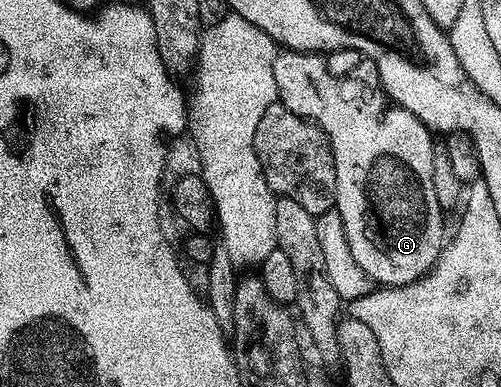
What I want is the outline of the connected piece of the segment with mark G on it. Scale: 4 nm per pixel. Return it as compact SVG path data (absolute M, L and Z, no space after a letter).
M281 48L274 55L274 83L276 84L276 96L279 104L285 105L294 115L306 117L313 121L320 130L328 136L328 141L332 144L332 158L334 159L334 171L336 172L336 203L334 208L342 215L342 236L350 243L350 252L354 254L354 260L358 262L358 267L366 271L366 275L377 286L388 285L387 287L399 287L408 285L412 281L419 281L440 258L440 250L446 244L446 233L444 237L444 217L445 210L440 208L438 198L434 196L434 159L432 158L433 134L414 115L403 111L396 113L384 113L386 97L383 92L371 89L364 81L355 81L352 77L335 77L328 70L328 65L323 56L315 53L303 53L297 49Z

